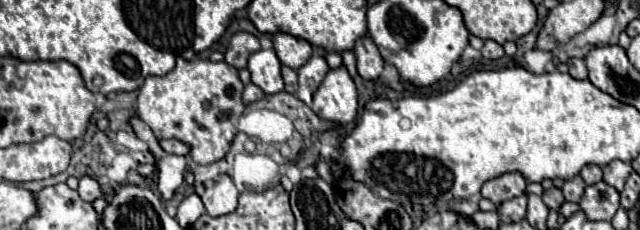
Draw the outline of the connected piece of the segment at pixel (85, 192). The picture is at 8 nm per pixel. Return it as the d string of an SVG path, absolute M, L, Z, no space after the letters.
M82 176L80 178L80 186L78 186L78 194L82 200L86 202L92 202L94 198L100 196L100 188L98 188L98 182L90 176Z

